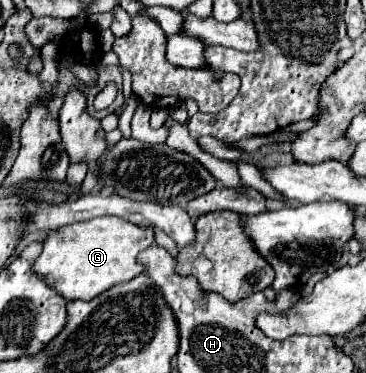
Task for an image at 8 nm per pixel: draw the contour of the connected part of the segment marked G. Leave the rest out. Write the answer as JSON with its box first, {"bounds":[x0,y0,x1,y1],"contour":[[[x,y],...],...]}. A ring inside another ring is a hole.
{"bounds":[34,217,154,301],"contour":[[[100,217],[92,221],[72,223],[48,233],[44,249],[34,263],[34,271],[48,277],[48,283],[68,301],[90,301],[106,289],[130,281],[144,269],[138,265],[138,253],[154,243],[154,229],[134,225],[122,217]]]}

